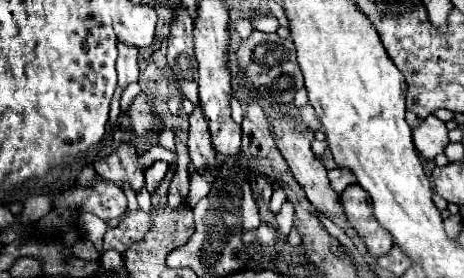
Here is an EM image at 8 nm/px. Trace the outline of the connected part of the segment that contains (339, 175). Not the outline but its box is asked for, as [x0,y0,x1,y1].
[329,167,355,193]

